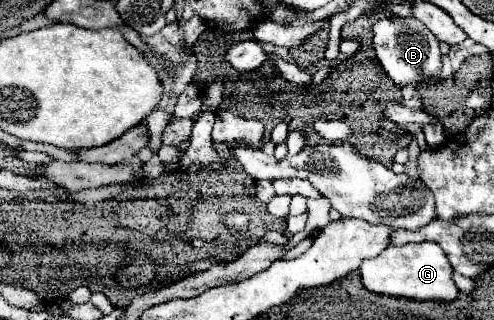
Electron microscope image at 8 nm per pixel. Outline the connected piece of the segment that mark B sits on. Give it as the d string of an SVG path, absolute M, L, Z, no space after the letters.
M379 19L373 25L373 47L385 73L395 85L417 85L421 81L437 81L441 77L441 53L437 37L417 19Z

